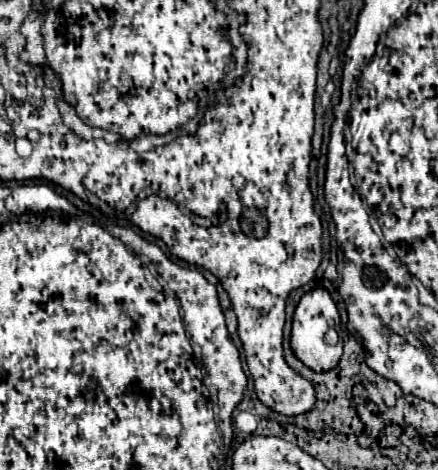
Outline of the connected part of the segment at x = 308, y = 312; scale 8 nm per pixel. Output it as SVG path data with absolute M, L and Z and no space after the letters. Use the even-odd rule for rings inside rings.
M318 287L318 289L312 289L308 291L296 311L294 311L294 319L292 319L292 339L290 339L290 345L296 353L296 357L308 365L310 369L314 371L328 371L328 369L334 369L342 357L342 341L338 341L336 345L328 345L324 341L324 335L326 331L334 327L338 333L340 333L340 313L336 309L336 303L332 301L330 293L324 289L324 287Z

